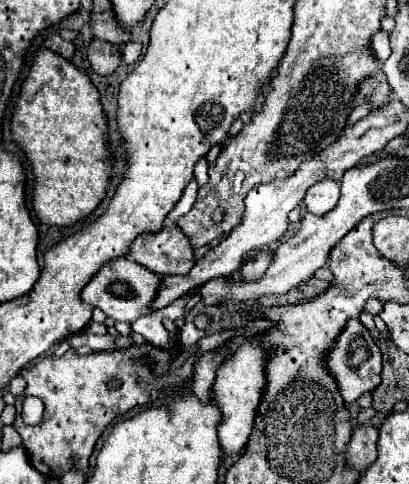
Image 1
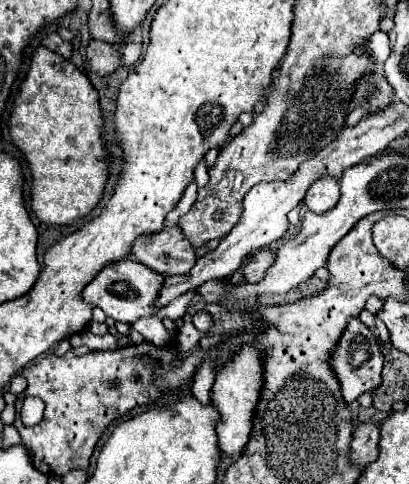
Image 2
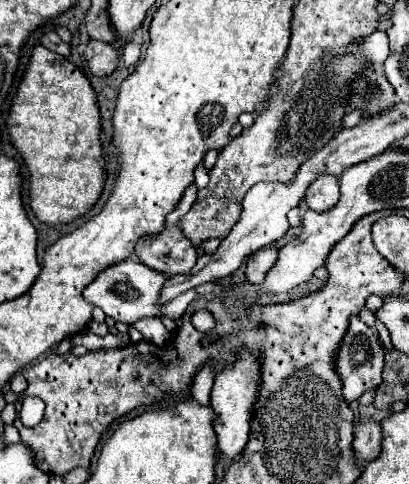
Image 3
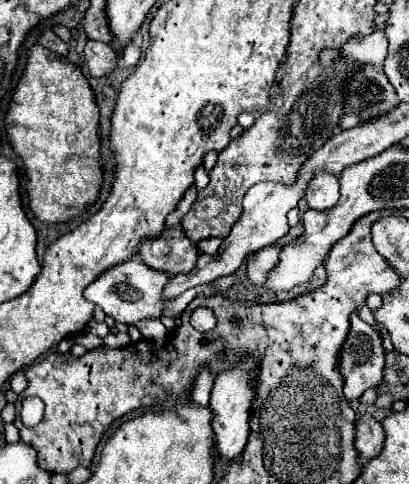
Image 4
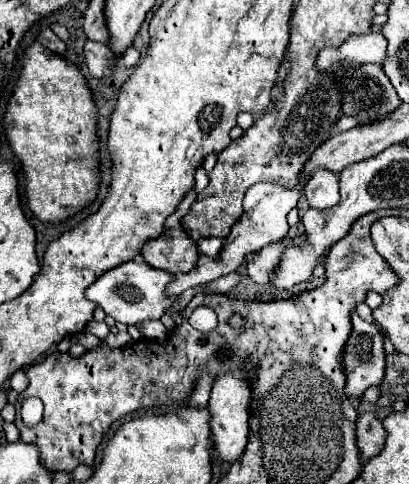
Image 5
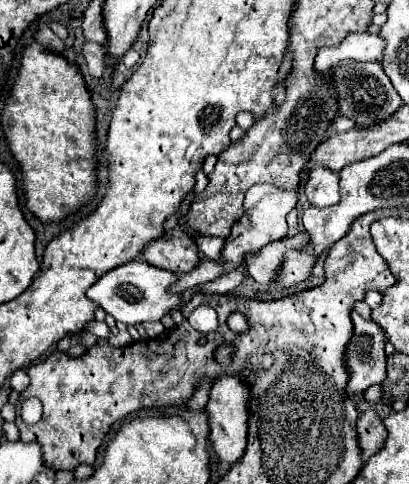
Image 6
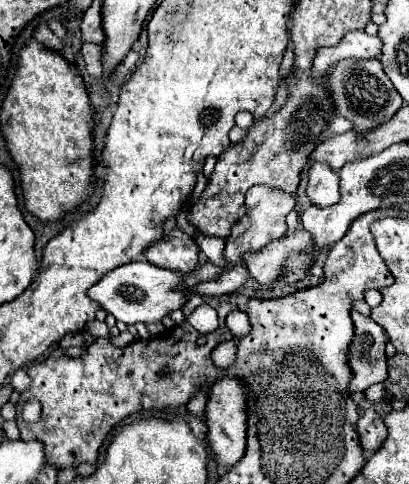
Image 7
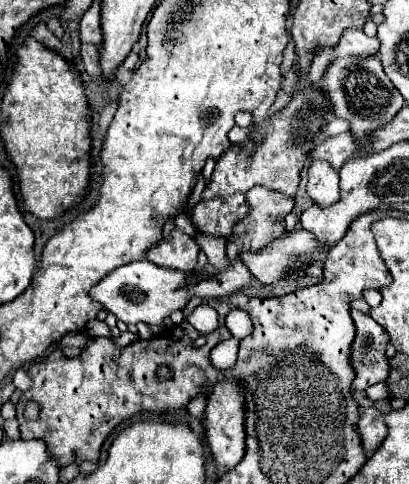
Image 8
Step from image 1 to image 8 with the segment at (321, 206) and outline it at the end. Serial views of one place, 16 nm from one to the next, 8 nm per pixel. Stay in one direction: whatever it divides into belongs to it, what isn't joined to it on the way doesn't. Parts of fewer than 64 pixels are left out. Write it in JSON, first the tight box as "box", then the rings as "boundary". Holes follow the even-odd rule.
{"box":[308,160,340,206],"boundary":[[[314,160],[308,168],[308,196],[318,206],[330,206],[340,200],[338,170],[324,160]]]}

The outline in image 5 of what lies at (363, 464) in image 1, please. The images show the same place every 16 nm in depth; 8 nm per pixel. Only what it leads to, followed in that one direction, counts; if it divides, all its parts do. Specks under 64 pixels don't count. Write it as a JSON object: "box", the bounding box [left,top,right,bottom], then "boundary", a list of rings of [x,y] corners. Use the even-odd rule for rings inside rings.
{"box":[356,412,386,460],"boundary":[[[374,412],[360,414],[356,422],[356,436],[358,436],[358,448],[362,454],[362,460],[370,460],[380,452],[386,440],[386,430],[382,426],[382,420]]]}

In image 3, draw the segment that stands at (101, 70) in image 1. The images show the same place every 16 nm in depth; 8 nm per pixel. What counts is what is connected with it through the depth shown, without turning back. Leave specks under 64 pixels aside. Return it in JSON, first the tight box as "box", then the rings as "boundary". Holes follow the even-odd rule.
{"box":[84,40,120,76],"boundary":[[[96,40],[88,42],[84,54],[86,54],[90,74],[94,74],[94,76],[112,74],[118,66],[118,60],[120,60],[120,52],[112,44],[96,42]]]}

